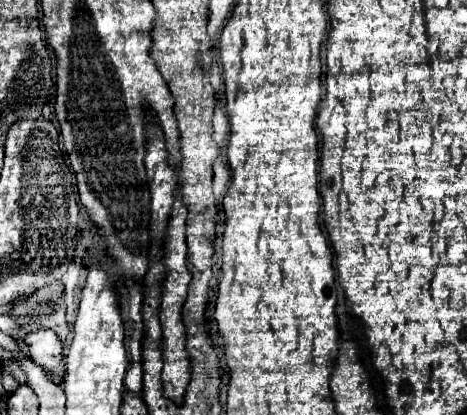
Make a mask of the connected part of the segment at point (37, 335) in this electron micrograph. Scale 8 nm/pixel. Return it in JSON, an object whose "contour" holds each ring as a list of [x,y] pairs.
{"contour":[[[30,328],[22,336],[24,346],[32,354],[32,360],[52,374],[64,376],[66,372],[66,346],[58,340],[58,334],[50,328]]]}

